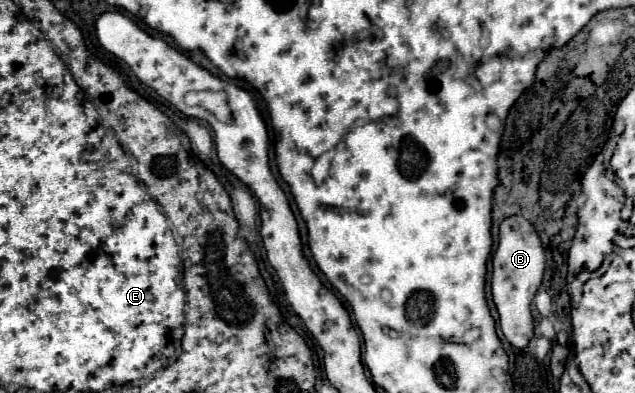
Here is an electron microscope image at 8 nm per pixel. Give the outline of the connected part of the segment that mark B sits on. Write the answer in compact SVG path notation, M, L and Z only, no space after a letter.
M520 215L506 218L500 224L500 238L492 256L492 300L500 314L500 328L506 340L516 348L526 348L532 338L530 302L542 284L546 251L534 226Z

